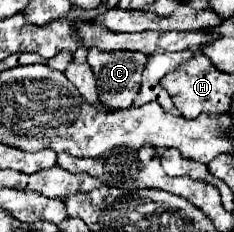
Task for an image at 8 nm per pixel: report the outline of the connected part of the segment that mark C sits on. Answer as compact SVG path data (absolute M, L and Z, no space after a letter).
M90 49L88 65L92 67L100 101L108 111L132 107L132 101L140 91L140 77L146 65L144 53L102 53L98 49Z

